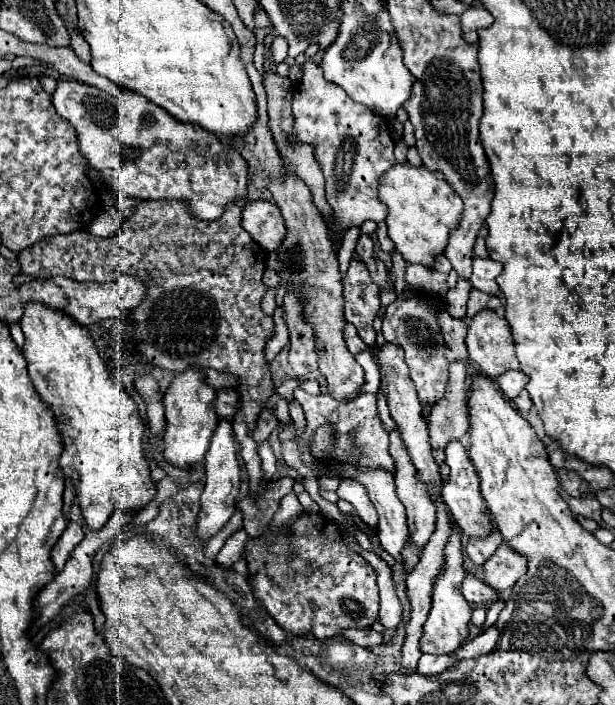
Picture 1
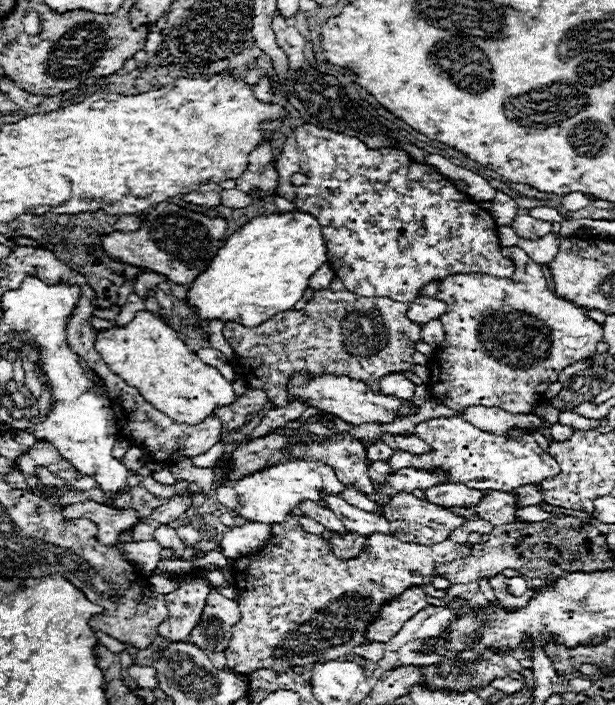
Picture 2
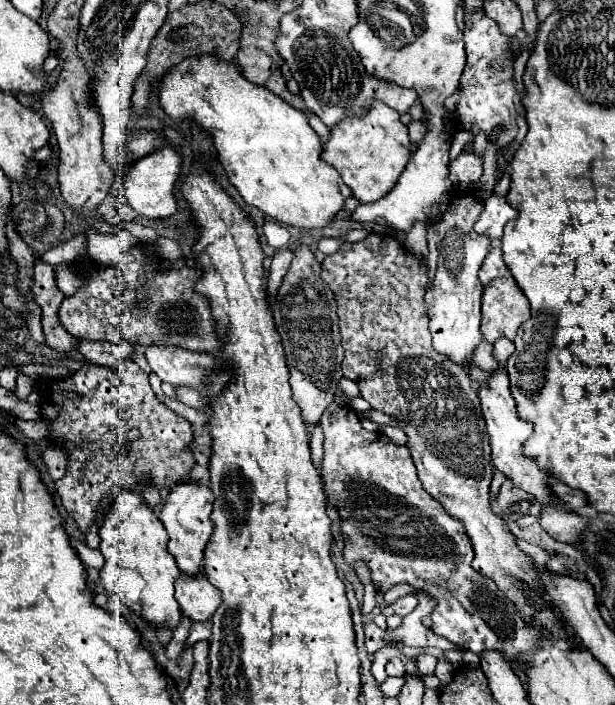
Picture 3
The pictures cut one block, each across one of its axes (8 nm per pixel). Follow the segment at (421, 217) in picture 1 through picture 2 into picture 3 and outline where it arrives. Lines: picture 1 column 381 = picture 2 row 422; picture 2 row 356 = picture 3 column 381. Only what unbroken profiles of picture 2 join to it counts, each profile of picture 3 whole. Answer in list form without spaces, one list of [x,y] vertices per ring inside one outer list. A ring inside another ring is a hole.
[[[374,102],[366,116],[346,118],[340,126],[332,128],[332,136],[324,146],[322,158],[340,172],[344,184],[352,190],[352,196],[358,202],[370,204],[384,198],[394,188],[410,160],[410,154],[408,126],[400,122],[400,114],[390,110],[384,102]]]

